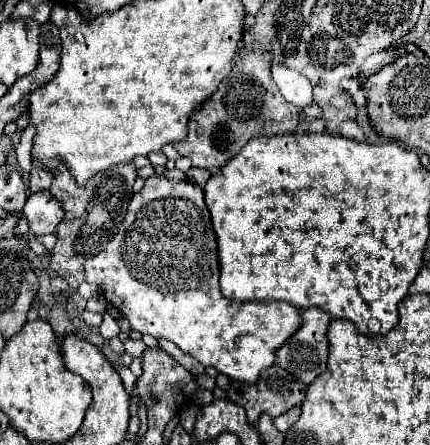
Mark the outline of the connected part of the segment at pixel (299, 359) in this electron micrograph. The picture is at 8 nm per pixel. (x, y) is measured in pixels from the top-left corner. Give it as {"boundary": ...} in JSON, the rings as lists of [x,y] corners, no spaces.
{"boundary":[[[318,307],[300,309],[300,315],[302,315],[300,329],[276,351],[276,365],[280,365],[284,371],[290,371],[290,375],[298,375],[302,383],[310,385],[310,381],[314,381],[326,369],[326,359],[328,359],[326,329],[330,323],[330,315]]]}

